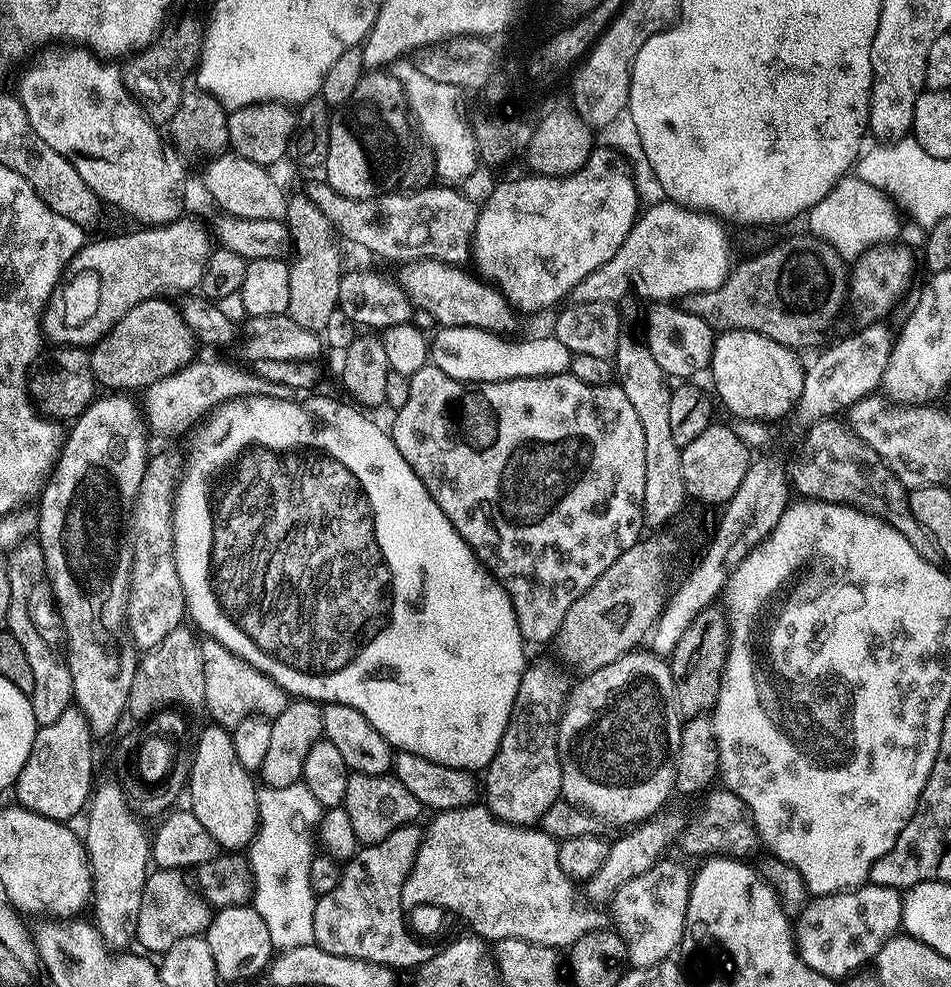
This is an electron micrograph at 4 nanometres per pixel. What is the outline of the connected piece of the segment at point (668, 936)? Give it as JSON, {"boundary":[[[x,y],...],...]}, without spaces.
{"boundary":[[[661,858],[656,861],[654,866],[650,866],[650,870],[646,870],[646,874],[638,874],[638,878],[630,878],[630,882],[626,882],[626,886],[622,886],[613,894],[610,901],[610,909],[612,908],[612,916],[610,912],[610,920],[614,923],[614,931],[622,938],[622,942],[628,951],[628,964],[632,968],[649,968],[655,964],[662,963],[663,960],[669,959],[673,955],[672,951],[679,949],[686,939],[686,910],[688,909],[688,899],[690,898],[690,890],[692,889],[692,876],[682,865],[676,860],[668,860],[669,858]]]}

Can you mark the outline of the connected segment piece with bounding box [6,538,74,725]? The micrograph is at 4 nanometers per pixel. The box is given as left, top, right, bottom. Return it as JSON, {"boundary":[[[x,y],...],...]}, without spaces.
{"boundary":[[[29,538],[6,556],[12,601],[8,611],[7,631],[18,638],[22,650],[26,650],[26,659],[34,669],[34,690],[30,693],[32,709],[37,725],[58,722],[67,708],[73,707],[72,679],[70,666],[65,652],[66,637],[64,626],[60,623],[60,614],[54,607],[52,587],[49,586],[44,574],[44,555],[39,543]]]}

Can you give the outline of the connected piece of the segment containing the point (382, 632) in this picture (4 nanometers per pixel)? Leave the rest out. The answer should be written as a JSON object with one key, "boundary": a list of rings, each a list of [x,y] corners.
{"boundary":[[[240,394],[240,395],[237,395],[237,396],[236,396],[236,398],[235,398],[235,399],[229,399],[229,400],[225,400],[225,402],[224,402],[224,403],[223,403],[223,404],[219,404],[219,405],[217,405],[217,406],[216,406],[216,407],[215,407],[215,408],[214,408],[214,409],[213,409],[213,410],[211,410],[211,412],[210,412],[210,415],[209,415],[209,416],[208,416],[208,417],[207,417],[207,419],[205,419],[205,420],[204,420],[204,421],[203,421],[203,423],[201,423],[201,424],[200,424],[200,425],[199,425],[199,426],[196,426],[196,427],[193,427],[193,428],[192,428],[192,429],[191,429],[191,432],[190,432],[190,435],[191,435],[191,434],[192,434],[192,437],[190,437],[190,438],[189,438],[189,440],[188,440],[188,457],[186,457],[186,458],[185,458],[185,460],[184,460],[184,473],[182,473],[182,472],[180,472],[180,473],[179,473],[179,476],[178,476],[178,483],[177,483],[177,484],[176,484],[176,486],[175,486],[175,488],[174,488],[174,495],[173,495],[173,497],[172,497],[172,549],[173,549],[173,550],[174,550],[174,562],[175,562],[175,563],[176,563],[176,565],[177,565],[177,566],[178,566],[178,582],[182,582],[182,594],[183,594],[183,595],[184,595],[184,607],[185,607],[185,609],[186,609],[186,612],[187,612],[187,615],[188,615],[188,616],[189,616],[189,617],[190,617],[190,620],[191,620],[191,616],[192,616],[192,620],[193,620],[193,622],[192,622],[192,621],[191,621],[191,623],[192,623],[192,624],[193,624],[193,625],[195,625],[195,627],[196,627],[196,628],[197,628],[197,629],[199,629],[199,631],[200,631],[200,632],[201,632],[201,633],[203,633],[203,632],[202,632],[202,631],[204,631],[204,633],[203,633],[203,635],[204,635],[204,636],[205,636],[205,637],[207,637],[207,639],[210,639],[210,640],[217,640],[217,641],[218,641],[218,642],[222,642],[222,646],[226,646],[226,650],[230,650],[230,651],[231,651],[231,652],[233,652],[233,653],[234,653],[234,654],[235,654],[235,655],[236,655],[236,656],[237,656],[237,657],[238,657],[238,658],[242,658],[242,659],[243,659],[243,660],[245,660],[245,661],[246,661],[246,662],[250,662],[250,666],[254,666],[254,667],[255,667],[255,668],[257,668],[257,669],[258,669],[258,670],[259,670],[259,671],[260,671],[260,672],[261,672],[261,673],[262,673],[262,674],[266,674],[266,675],[267,675],[267,676],[269,676],[269,678],[271,678],[271,679],[272,679],[272,680],[273,680],[273,681],[274,681],[274,682],[275,682],[275,684],[277,684],[277,686],[278,686],[278,687],[280,687],[280,689],[282,689],[282,691],[284,691],[284,692],[286,692],[286,693],[288,693],[288,695],[289,695],[289,697],[292,697],[292,698],[299,698],[299,699],[302,699],[302,700],[315,700],[315,701],[317,701],[317,702],[323,702],[323,703],[324,703],[324,704],[345,704],[345,705],[346,705],[346,706],[354,706],[354,710],[358,710],[358,714],[362,714],[362,715],[363,715],[363,716],[364,716],[364,717],[365,717],[365,718],[366,718],[366,722],[370,722],[370,726],[374,726],[374,730],[378,730],[378,734],[382,734],[382,738],[386,738],[386,742],[387,742],[387,743],[388,743],[388,744],[390,744],[390,745],[392,745],[392,747],[393,747],[393,749],[396,749],[396,750],[399,750],[399,751],[402,751],[402,752],[409,752],[409,753],[410,753],[410,754],[418,754],[418,755],[419,755],[419,756],[421,756],[421,757],[422,757],[422,758],[430,758],[430,762],[438,762],[438,766],[450,766],[450,767],[451,767],[451,768],[457,768],[457,769],[458,769],[458,770],[466,770],[466,771],[467,771],[467,772],[471,772],[471,773],[473,773],[473,774],[476,774],[476,773],[479,773],[479,772],[480,772],[480,771],[481,771],[481,770],[484,770],[484,769],[487,769],[487,766],[488,766],[488,764],[489,764],[489,762],[490,762],[490,761],[492,761],[492,759],[493,759],[493,758],[494,758],[494,754],[495,754],[495,753],[496,753],[496,751],[497,751],[497,750],[498,750],[498,746],[499,746],[499,745],[500,745],[500,743],[501,743],[501,742],[502,742],[502,734],[503,734],[503,733],[504,733],[504,731],[505,731],[505,730],[506,730],[506,722],[510,722],[510,710],[511,710],[511,709],[512,709],[512,707],[513,707],[513,706],[514,706],[514,698],[515,698],[515,697],[516,697],[516,695],[517,695],[517,694],[518,694],[518,682],[522,682],[522,674],[523,674],[523,673],[524,673],[524,670],[525,670],[525,667],[526,667],[526,661],[524,661],[524,648],[525,648],[525,649],[526,649],[526,642],[525,642],[525,641],[524,641],[524,639],[523,639],[523,638],[522,638],[522,634],[521,634],[521,633],[520,633],[520,631],[519,631],[519,630],[518,630],[518,618],[517,618],[517,617],[516,617],[516,615],[515,615],[515,614],[514,614],[514,606],[513,606],[513,605],[512,605],[512,603],[511,603],[511,602],[510,602],[510,598],[509,598],[509,597],[508,597],[508,595],[507,595],[507,594],[506,594],[506,590],[505,590],[505,589],[504,589],[504,587],[503,587],[503,586],[502,586],[502,585],[500,585],[500,583],[499,583],[499,582],[498,582],[498,581],[497,581],[497,580],[496,580],[496,579],[495,579],[495,578],[493,578],[493,577],[492,577],[492,576],[491,576],[491,574],[489,574],[489,572],[488,572],[488,570],[487,570],[487,568],[485,568],[485,567],[484,567],[484,565],[483,565],[483,564],[481,564],[481,562],[480,562],[480,559],[478,559],[478,558],[477,558],[477,557],[476,557],[476,556],[475,556],[475,555],[474,555],[474,553],[473,553],[473,552],[472,552],[472,551],[471,551],[471,550],[470,550],[470,546],[466,546],[466,542],[465,542],[465,541],[464,541],[464,539],[463,539],[463,538],[461,538],[461,536],[460,536],[460,535],[459,535],[459,534],[458,534],[458,530],[454,530],[454,526],[453,526],[453,525],[452,525],[452,523],[451,523],[451,522],[450,522],[450,518],[446,518],[446,514],[442,514],[442,510],[441,510],[441,509],[440,509],[440,507],[439,507],[439,506],[438,506],[438,502],[434,502],[434,498],[433,498],[433,497],[432,497],[432,495],[431,495],[431,494],[430,494],[430,493],[429,493],[429,492],[428,492],[428,491],[427,491],[427,490],[426,490],[426,486],[422,486],[422,482],[421,482],[421,481],[420,481],[420,479],[419,479],[419,478],[418,478],[418,474],[414,474],[414,470],[410,470],[410,462],[406,462],[406,458],[402,458],[402,454],[398,454],[398,446],[394,446],[394,442],[393,442],[393,441],[392,441],[392,437],[391,437],[391,435],[389,435],[389,433],[388,433],[388,432],[387,432],[387,431],[385,431],[385,429],[384,429],[384,432],[383,432],[383,430],[382,430],[382,429],[380,429],[380,428],[379,428],[379,426],[378,426],[378,425],[376,425],[376,424],[375,424],[375,422],[374,422],[374,421],[372,421],[372,420],[371,420],[371,418],[370,418],[370,417],[368,417],[368,416],[371,416],[371,415],[368,415],[368,414],[365,414],[365,413],[364,413],[364,412],[363,412],[363,411],[360,411],[360,410],[359,410],[359,409],[358,409],[358,408],[357,408],[357,407],[354,407],[354,406],[353,406],[353,405],[352,405],[352,404],[351,404],[351,403],[348,403],[348,404],[349,404],[349,405],[348,405],[348,404],[343,404],[343,402],[342,402],[342,401],[340,401],[340,400],[308,400],[308,401],[306,401],[306,402],[305,402],[305,404],[299,404],[299,402],[298,402],[298,401],[296,401],[296,400],[283,400],[283,398],[282,398],[282,397],[280,397],[280,396],[252,396],[252,395],[253,395],[253,394]]]}

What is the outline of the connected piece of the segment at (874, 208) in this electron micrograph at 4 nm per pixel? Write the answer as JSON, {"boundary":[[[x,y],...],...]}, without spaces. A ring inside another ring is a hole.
{"boundary":[[[855,174],[844,176],[834,190],[813,206],[806,221],[811,235],[826,241],[845,261],[855,261],[861,253],[874,244],[893,241],[902,230],[899,208],[884,192]]]}

